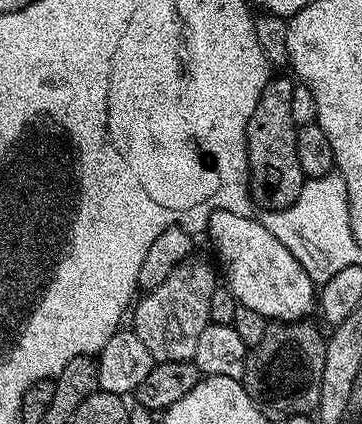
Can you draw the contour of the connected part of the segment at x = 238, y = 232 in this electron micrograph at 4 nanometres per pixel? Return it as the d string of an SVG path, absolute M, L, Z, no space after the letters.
M215 210L207 219L206 233L209 234L213 248L221 266L229 278L227 286L235 296L237 304L256 310L271 322L291 323L308 319L317 306L317 288L304 268L290 254L289 250L270 234L262 221L251 216L235 215L229 210Z

